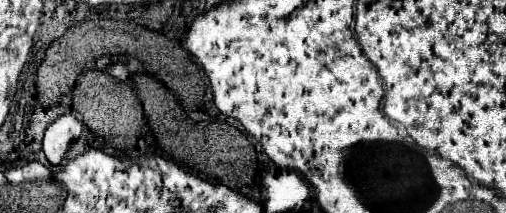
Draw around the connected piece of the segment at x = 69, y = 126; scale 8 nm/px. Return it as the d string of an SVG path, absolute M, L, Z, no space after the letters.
M60 115L54 123L48 125L44 135L44 153L52 165L60 165L64 153L70 149L70 143L80 137L82 123L74 115Z

